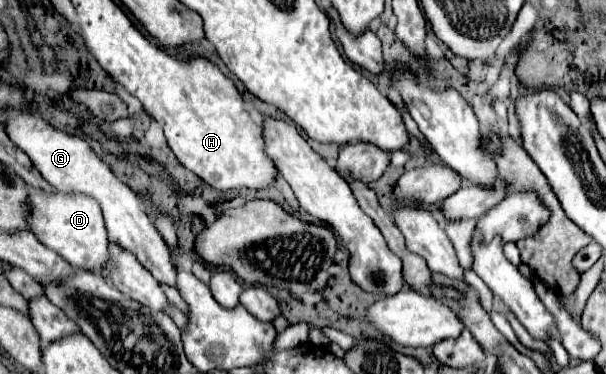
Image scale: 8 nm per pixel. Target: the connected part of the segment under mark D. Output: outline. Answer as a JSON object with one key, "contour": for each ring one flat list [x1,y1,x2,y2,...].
{"contour":[[35,189,35,193,31,195,31,203,33,203,35,211,31,211,29,225,31,225,31,231,35,233,35,237,43,245,57,251,71,267,77,267,77,269,101,273,109,265,109,261,111,261,109,237,107,237,107,229,103,225,101,209,93,199,71,195,71,193,47,195,47,193]]}

